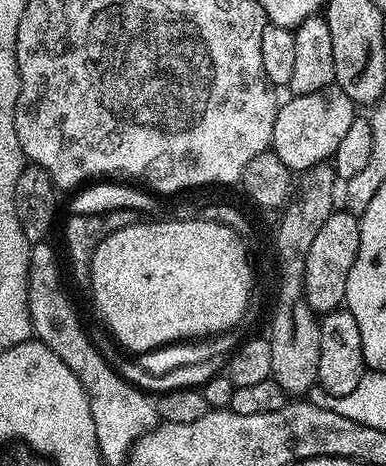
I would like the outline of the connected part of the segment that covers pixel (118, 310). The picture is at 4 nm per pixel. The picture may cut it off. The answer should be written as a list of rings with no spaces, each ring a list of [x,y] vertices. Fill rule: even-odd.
[[[139,219],[121,227],[121,231],[113,231],[113,235],[93,251],[89,274],[95,305],[107,320],[103,321],[111,336],[124,350],[140,355],[175,342],[207,339],[233,330],[231,328],[246,315],[251,301],[251,265],[241,238],[229,226],[200,219]]]

